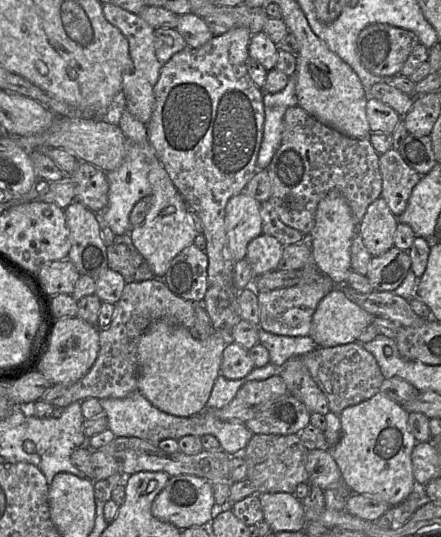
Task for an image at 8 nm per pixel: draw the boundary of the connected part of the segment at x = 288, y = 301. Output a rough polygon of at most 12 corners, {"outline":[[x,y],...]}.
{"outline":[[311,254],[297,285],[258,292],[259,328],[308,336],[337,286]]}

